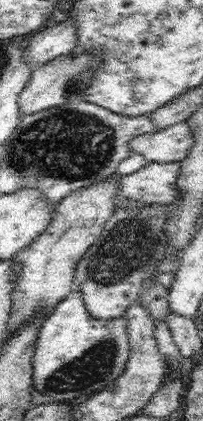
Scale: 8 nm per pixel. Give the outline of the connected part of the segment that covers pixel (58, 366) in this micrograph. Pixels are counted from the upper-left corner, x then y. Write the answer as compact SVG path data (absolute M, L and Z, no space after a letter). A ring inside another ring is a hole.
M79 289L66 295L55 311L45 317L38 331L35 357L32 361L34 389L50 401L79 405L110 386L126 368L130 343L122 317L97 319L85 307Z

